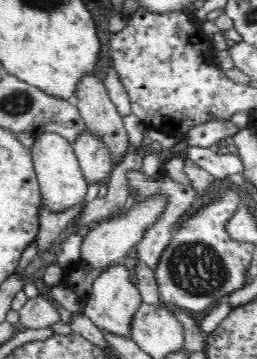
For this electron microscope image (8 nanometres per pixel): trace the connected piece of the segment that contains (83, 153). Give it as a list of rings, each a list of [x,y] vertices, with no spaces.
[[[88,131],[83,136],[76,137],[70,146],[75,151],[81,173],[89,185],[108,179],[113,170],[112,158],[100,138],[94,138]]]

